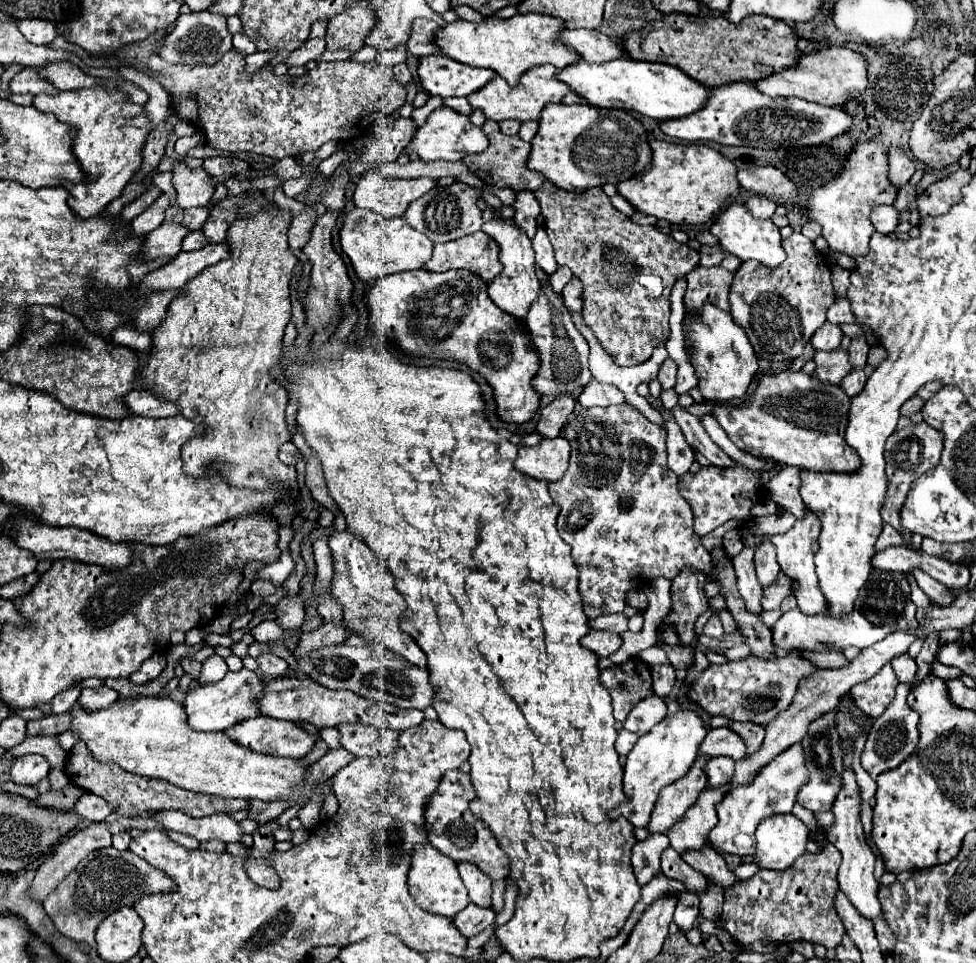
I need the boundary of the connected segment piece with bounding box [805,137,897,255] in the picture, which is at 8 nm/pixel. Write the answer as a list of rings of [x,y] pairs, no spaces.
[[[869,137],[857,139],[851,153],[847,153],[843,159],[843,171],[835,179],[811,189],[805,209],[809,219],[821,225],[821,235],[827,239],[833,251],[845,255],[865,255],[869,249],[869,237],[875,233],[869,219],[871,211],[877,205],[895,203],[895,197],[897,189],[893,189],[889,181],[887,149],[877,137]]]

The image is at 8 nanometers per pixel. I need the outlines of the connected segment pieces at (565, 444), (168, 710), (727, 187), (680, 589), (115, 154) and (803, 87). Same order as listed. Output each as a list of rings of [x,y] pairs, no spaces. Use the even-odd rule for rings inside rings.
[[[563,437],[543,439],[535,447],[519,447],[515,469],[527,477],[543,479],[547,483],[563,477],[569,465],[569,441]]]
[[[137,697],[119,699],[107,709],[85,711],[75,703],[69,711],[71,731],[87,745],[93,757],[101,763],[115,763],[127,773],[165,779],[181,789],[243,799],[291,799],[305,805],[321,787],[299,787],[307,767],[299,759],[273,757],[243,749],[223,733],[199,733],[187,725],[187,715],[179,703],[169,697]]]
[[[649,141],[649,147],[653,153],[653,161],[649,163],[649,169],[645,169],[645,173],[641,173],[639,177],[631,177],[629,181],[617,183],[617,193],[625,197],[639,213],[665,219],[671,225],[699,225],[711,221],[715,213],[721,211],[725,199],[739,193],[739,183],[735,177],[737,167],[715,149],[705,145],[675,145],[667,141]]]
[[[689,571],[681,573],[673,581],[673,611],[665,617],[663,623],[671,623],[677,627],[681,645],[693,645],[697,643],[697,637],[693,633],[695,621],[701,613],[707,611],[707,599],[703,595],[703,583],[705,583],[704,573]]]
[[[103,85],[79,91],[61,91],[57,95],[37,95],[33,105],[39,111],[53,113],[61,123],[73,127],[73,153],[83,169],[87,181],[69,183],[63,181],[71,195],[69,207],[81,217],[89,219],[101,213],[113,199],[117,199],[123,187],[141,165],[141,149],[151,131],[147,111],[127,101],[125,93],[107,91]]]
[[[823,47],[799,57],[797,65],[773,73],[755,83],[755,87],[769,97],[799,97],[819,105],[841,107],[847,99],[867,89],[867,65],[865,57],[845,47]]]

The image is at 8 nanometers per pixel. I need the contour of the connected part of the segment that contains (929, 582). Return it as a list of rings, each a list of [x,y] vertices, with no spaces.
[[[911,569],[909,573],[917,581],[917,585],[929,595],[929,599],[933,601],[933,607],[947,607],[947,605],[951,605],[953,595],[949,593],[949,589],[945,585],[941,585],[933,577],[925,575],[925,571],[921,571],[921,569]]]

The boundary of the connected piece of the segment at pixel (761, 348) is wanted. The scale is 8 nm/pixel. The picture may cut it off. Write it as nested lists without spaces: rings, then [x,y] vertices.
[[[791,233],[781,241],[787,259],[779,267],[767,267],[759,261],[743,261],[737,269],[729,305],[733,321],[745,329],[757,357],[767,361],[793,361],[801,355],[811,335],[825,323],[825,313],[835,301],[831,269],[825,257],[801,233]]]

